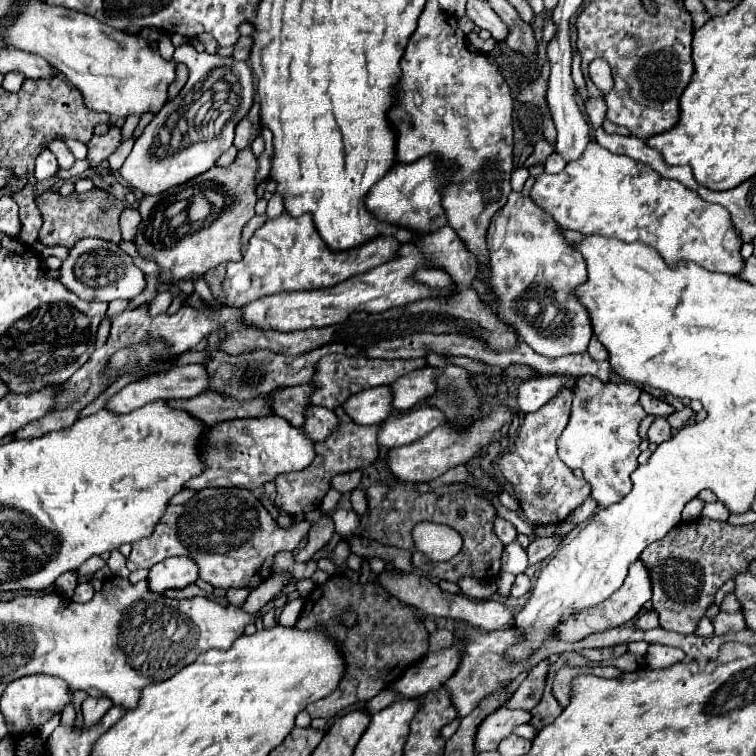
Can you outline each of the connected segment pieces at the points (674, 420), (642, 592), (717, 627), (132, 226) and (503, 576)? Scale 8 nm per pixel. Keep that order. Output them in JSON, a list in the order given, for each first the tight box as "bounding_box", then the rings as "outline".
[{"bounding_box":[666,407,694,429],"outline":[[[686,407],[686,409],[682,409],[682,411],[672,413],[666,421],[670,423],[670,427],[672,427],[672,429],[682,429],[688,421],[692,421],[692,417],[694,417],[694,411],[692,411],[690,407]]]},{"bounding_box":[556,561,652,643],"outline":[[[636,561],[630,565],[628,575],[618,591],[614,591],[608,599],[604,599],[604,603],[598,603],[598,605],[592,605],[592,607],[586,607],[586,609],[580,609],[580,611],[574,611],[572,615],[568,615],[568,619],[564,619],[556,627],[556,639],[564,641],[564,643],[578,643],[592,633],[602,633],[610,627],[620,627],[626,621],[630,621],[650,597],[652,597],[652,587],[648,583],[648,571],[644,571],[644,565],[640,561]]]},{"bounding_box":[712,611,746,635],"outline":[[[736,611],[736,613],[718,613],[714,619],[712,619],[712,625],[714,625],[714,633],[716,635],[722,635],[726,631],[740,631],[746,627],[746,621],[744,621],[744,613],[742,611]]]},{"bounding_box":[120,209,142,241],"outline":[[[124,209],[120,218],[120,231],[123,240],[132,241],[140,221],[142,221],[142,218],[136,209]]]},{"bounding_box":[496,572,515,597],"outline":[[[500,572],[498,577],[500,577],[496,580],[498,594],[504,597],[509,597],[512,587],[511,585],[513,585],[515,581],[515,575],[511,573]]]}]

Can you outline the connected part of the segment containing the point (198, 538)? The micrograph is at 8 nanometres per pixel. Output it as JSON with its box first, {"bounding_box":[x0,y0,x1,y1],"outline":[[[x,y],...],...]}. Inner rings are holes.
{"bounding_box":[126,489,308,589],"outline":[[[202,489],[184,505],[168,507],[152,535],[132,543],[126,567],[138,571],[150,569],[166,557],[190,557],[198,565],[198,575],[214,587],[256,589],[272,575],[274,555],[294,551],[308,531],[308,521],[298,521],[298,531],[294,531],[294,527],[278,527],[260,499],[248,489]],[[256,577],[258,583],[254,583]]]}

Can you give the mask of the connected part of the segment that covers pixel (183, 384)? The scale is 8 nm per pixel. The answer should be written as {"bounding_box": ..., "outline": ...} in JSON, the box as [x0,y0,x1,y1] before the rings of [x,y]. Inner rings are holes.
{"bounding_box":[104,365,208,415],"outline":[[[184,365],[184,367],[174,367],[174,369],[168,369],[168,371],[162,371],[162,373],[154,373],[152,377],[144,377],[140,381],[134,381],[130,385],[126,385],[124,389],[120,389],[114,397],[110,397],[104,405],[104,409],[116,413],[116,415],[122,415],[122,413],[130,413],[146,403],[152,403],[152,401],[170,401],[170,399],[188,399],[188,397],[194,397],[202,391],[208,389],[208,377],[204,375],[204,367],[202,365]]]}

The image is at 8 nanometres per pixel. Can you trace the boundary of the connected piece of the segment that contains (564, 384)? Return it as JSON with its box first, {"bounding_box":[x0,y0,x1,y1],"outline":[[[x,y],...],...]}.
{"bounding_box":[518,375,576,413],"outline":[[[538,375],[518,387],[518,405],[524,413],[538,411],[562,389],[576,391],[576,377],[572,375]]]}

